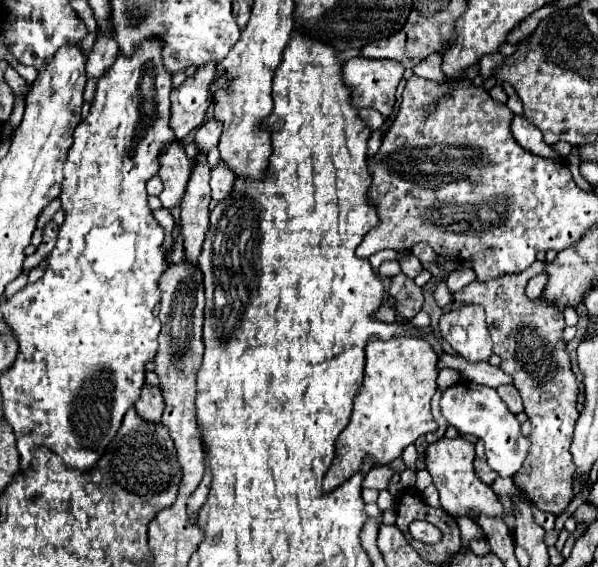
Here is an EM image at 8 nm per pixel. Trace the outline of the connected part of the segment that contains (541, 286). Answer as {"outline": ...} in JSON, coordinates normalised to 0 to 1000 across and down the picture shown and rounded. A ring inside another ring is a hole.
{"outline":[[[911,480],[891,487],[891,490],[885,494],[885,501],[881,501],[881,522],[885,522],[888,529],[901,526],[901,522],[908,519],[908,511],[911,511],[911,501],[915,501],[915,483],[911,483]]]}

